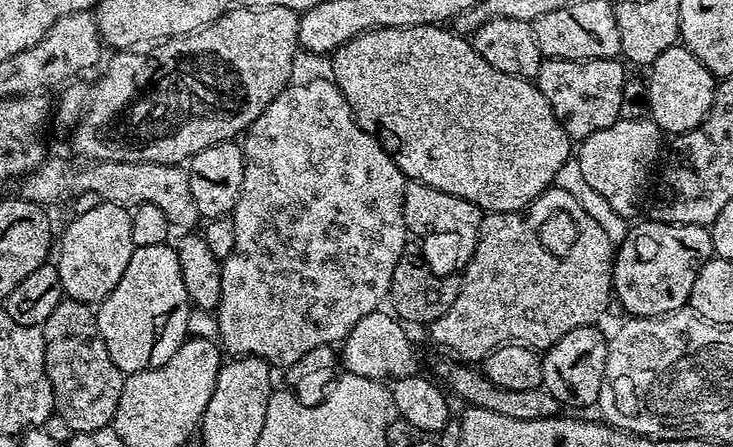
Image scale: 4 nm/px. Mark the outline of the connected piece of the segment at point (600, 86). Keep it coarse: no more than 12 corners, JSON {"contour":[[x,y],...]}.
{"contour":[[544,58],[534,83],[573,141],[621,119],[619,59]]}

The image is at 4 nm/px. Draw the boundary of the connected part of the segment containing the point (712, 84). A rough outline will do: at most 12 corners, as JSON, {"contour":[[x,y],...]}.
{"contour":[[693,52],[658,54],[647,73],[661,133],[700,127],[717,77]]}

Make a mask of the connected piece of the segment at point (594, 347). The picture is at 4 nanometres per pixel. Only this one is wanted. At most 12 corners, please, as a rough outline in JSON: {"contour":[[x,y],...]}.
{"contour":[[570,330],[543,353],[542,387],[562,406],[599,401],[609,337]]}

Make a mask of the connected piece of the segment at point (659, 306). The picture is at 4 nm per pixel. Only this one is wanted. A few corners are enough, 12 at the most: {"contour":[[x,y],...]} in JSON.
{"contour":[[699,224],[633,227],[614,252],[612,290],[629,317],[692,299],[714,256]]}

